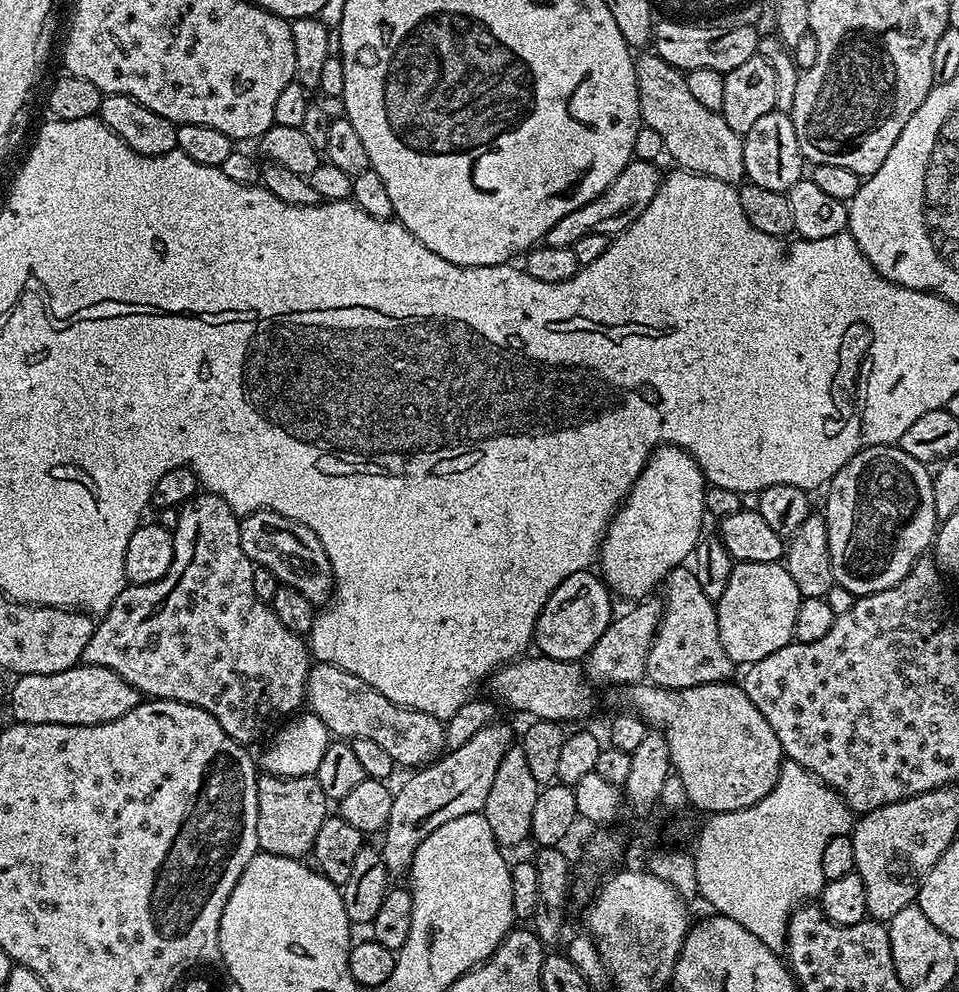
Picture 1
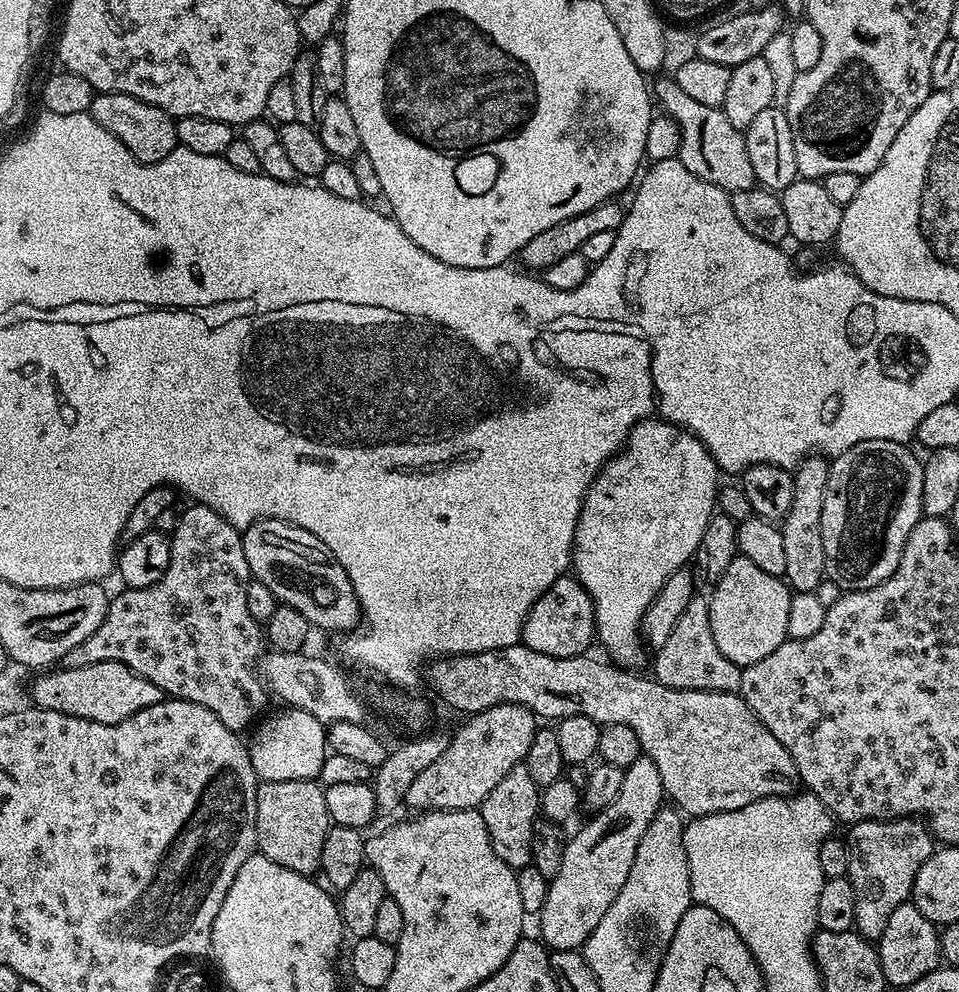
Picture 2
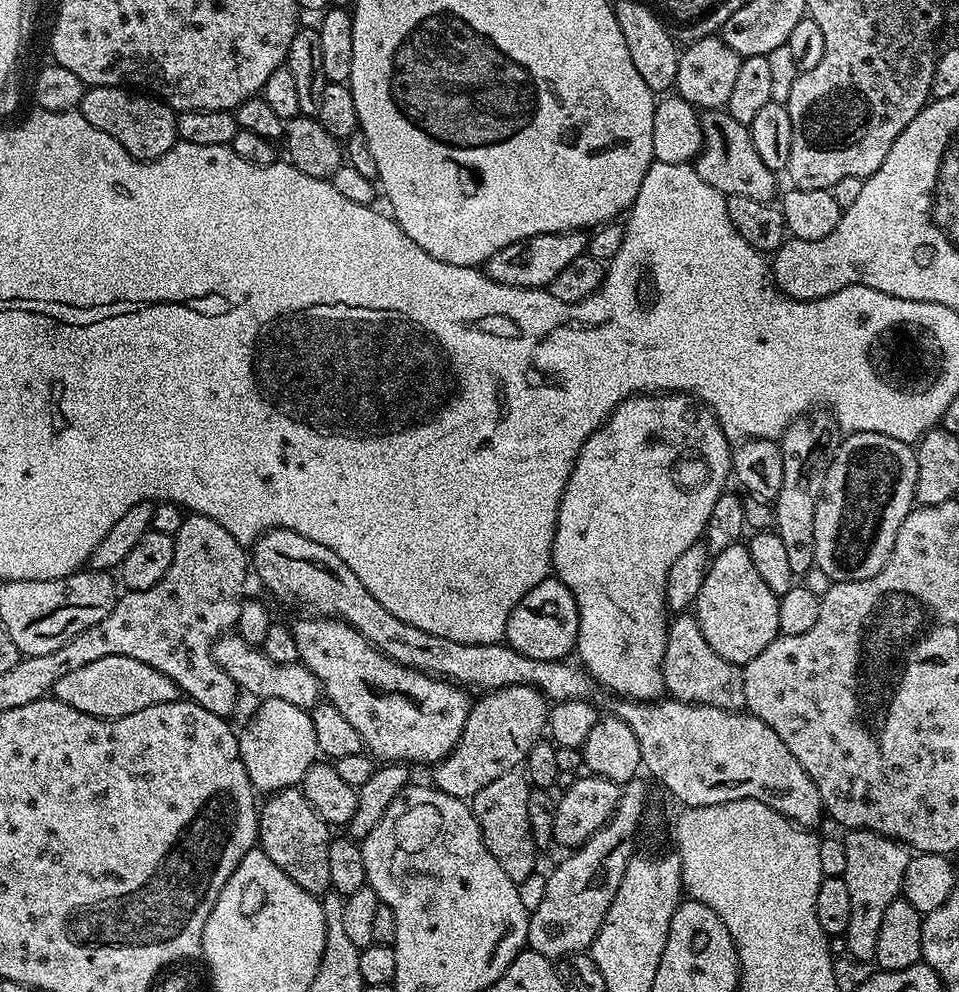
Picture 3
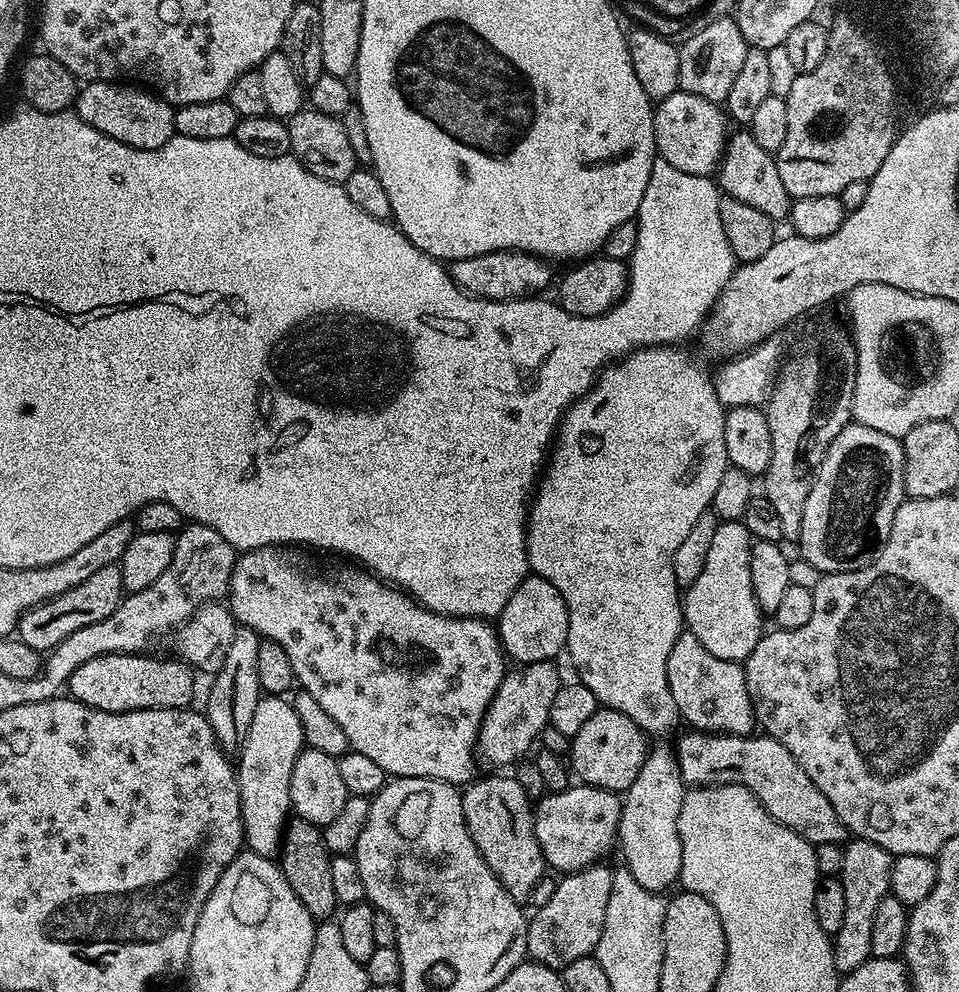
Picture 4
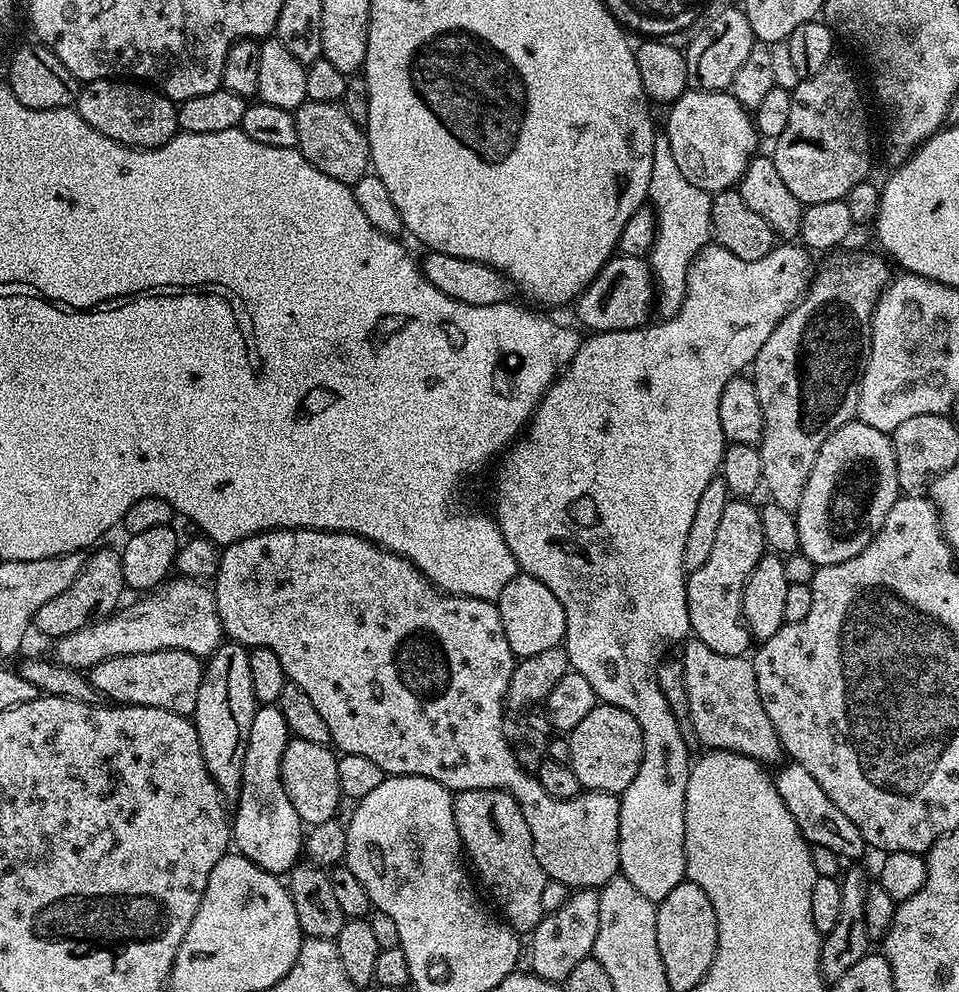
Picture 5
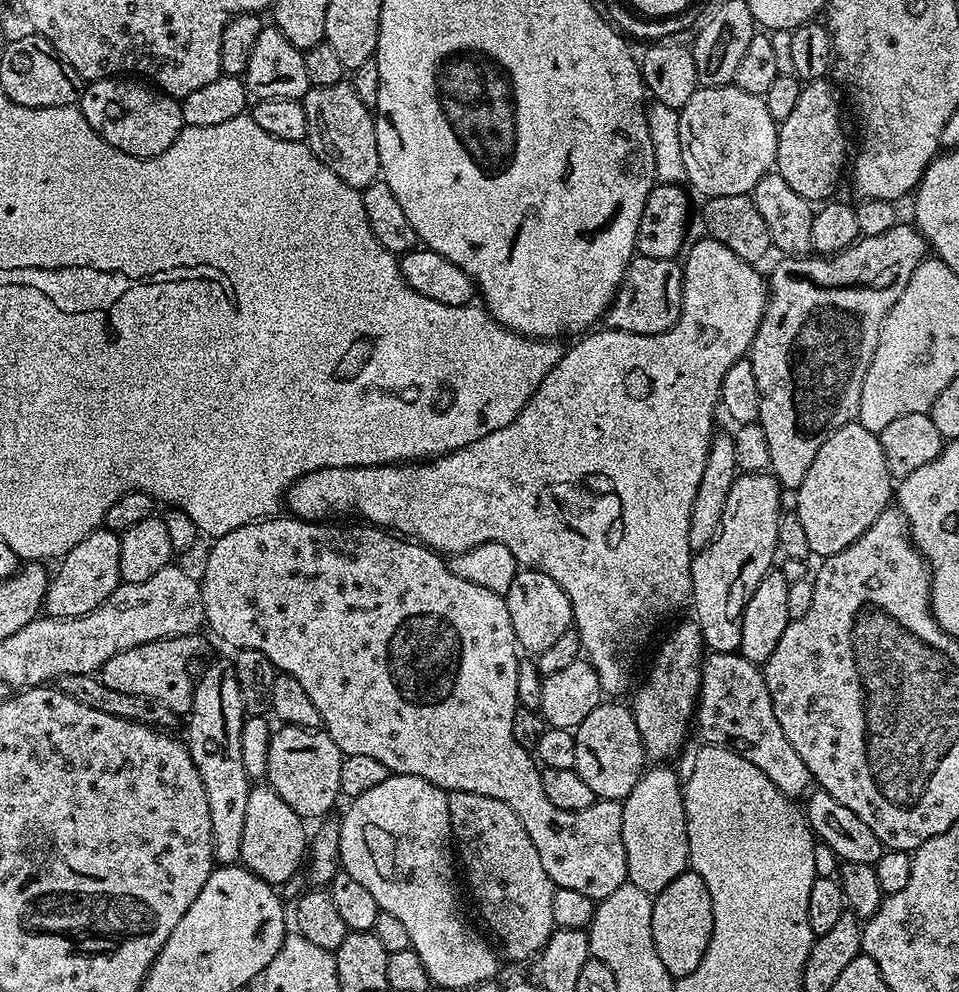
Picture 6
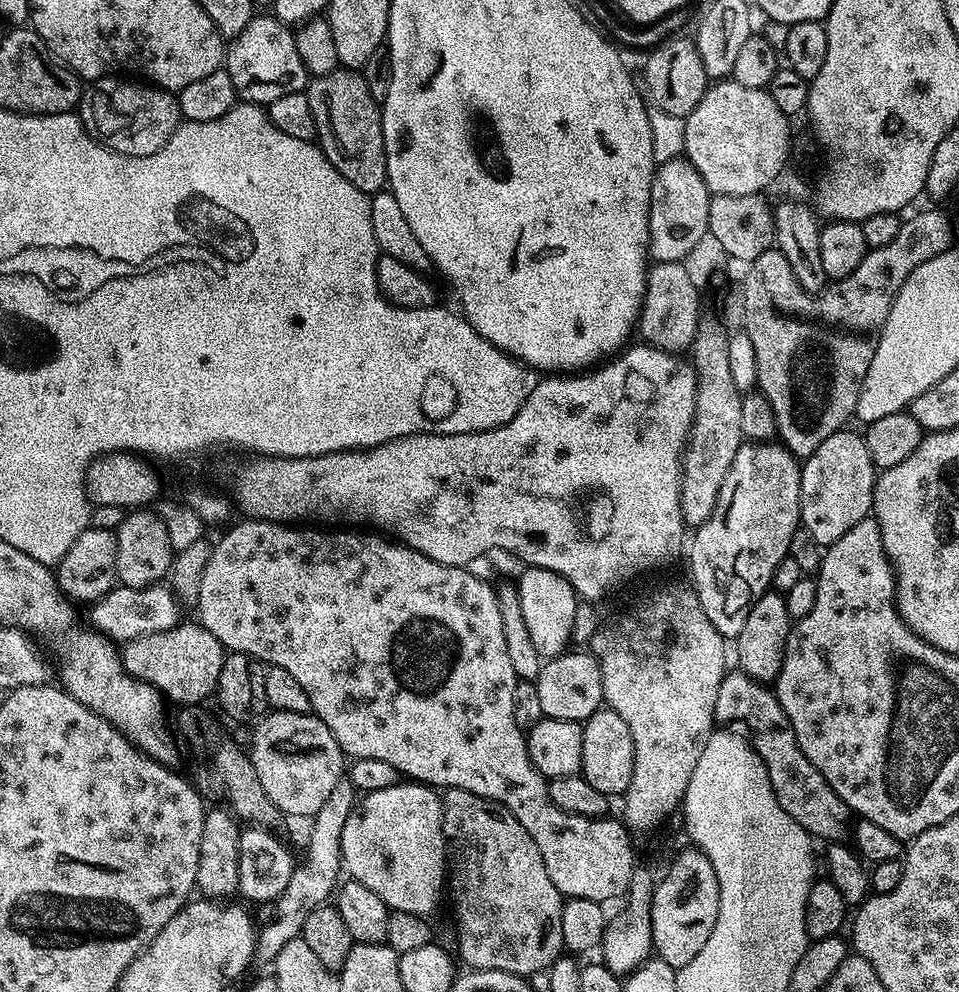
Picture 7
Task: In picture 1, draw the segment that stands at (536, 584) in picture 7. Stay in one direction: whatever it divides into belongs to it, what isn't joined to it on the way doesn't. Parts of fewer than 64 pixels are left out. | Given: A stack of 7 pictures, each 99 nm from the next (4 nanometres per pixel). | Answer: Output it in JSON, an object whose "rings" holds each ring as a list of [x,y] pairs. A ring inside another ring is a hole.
{"rings":[[[585,570],[570,574],[546,598],[546,606],[538,614],[534,648],[539,655],[555,660],[580,662],[592,651],[592,647],[606,634],[606,626],[614,619],[613,593],[595,571]]]}

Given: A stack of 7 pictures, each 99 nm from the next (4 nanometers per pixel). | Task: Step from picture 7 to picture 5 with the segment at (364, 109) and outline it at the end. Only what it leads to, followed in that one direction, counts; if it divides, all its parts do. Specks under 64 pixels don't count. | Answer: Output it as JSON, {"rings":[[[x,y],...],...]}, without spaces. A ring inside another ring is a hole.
{"rings":[[[307,99],[297,106],[294,115],[298,126],[296,147],[315,168],[322,170],[322,174],[330,174],[330,178],[349,186],[369,175],[370,157],[365,129],[356,124],[354,118],[350,118],[343,103],[331,104]]]}

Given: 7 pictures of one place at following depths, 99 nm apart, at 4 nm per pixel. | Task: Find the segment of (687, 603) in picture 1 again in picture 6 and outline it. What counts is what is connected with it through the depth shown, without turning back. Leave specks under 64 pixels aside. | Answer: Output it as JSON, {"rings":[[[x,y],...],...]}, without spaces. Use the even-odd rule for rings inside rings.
{"rings":[[[739,651],[705,655],[694,724],[700,727],[700,736],[704,739],[701,741],[705,745],[733,748],[739,756],[746,758],[746,762],[754,762],[754,766],[758,766],[758,770],[762,770],[784,796],[803,797],[813,787],[810,770],[806,770],[802,758],[798,758],[794,746],[790,746],[774,714],[774,702],[770,702],[770,690],[766,690],[763,671]]]}

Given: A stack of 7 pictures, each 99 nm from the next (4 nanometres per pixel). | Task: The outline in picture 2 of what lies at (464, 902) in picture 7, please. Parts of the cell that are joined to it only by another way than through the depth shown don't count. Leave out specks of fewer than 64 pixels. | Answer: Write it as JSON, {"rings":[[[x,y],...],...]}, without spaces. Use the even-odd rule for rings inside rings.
{"rings":[[[521,763],[514,766],[479,804],[478,811],[482,814],[482,822],[486,822],[494,854],[498,854],[498,858],[502,858],[502,862],[506,862],[513,870],[529,867],[533,863],[533,832],[541,811],[540,795],[541,789],[534,778],[530,778],[530,770],[526,770]]]}

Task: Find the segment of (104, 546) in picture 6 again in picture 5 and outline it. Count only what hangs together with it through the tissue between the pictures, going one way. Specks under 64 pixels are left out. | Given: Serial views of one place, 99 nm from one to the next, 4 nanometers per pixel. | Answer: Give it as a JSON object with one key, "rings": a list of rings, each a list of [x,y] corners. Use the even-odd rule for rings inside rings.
{"rings":[[[115,547],[99,548],[91,553],[93,556],[89,555],[85,559],[84,569],[78,574],[78,578],[74,578],[70,588],[62,590],[58,598],[46,602],[46,606],[38,610],[34,621],[35,631],[40,631],[44,636],[52,636],[51,638],[74,634],[74,630],[85,628],[93,620],[102,620],[121,607],[120,595],[126,592],[122,578],[122,558]]]}

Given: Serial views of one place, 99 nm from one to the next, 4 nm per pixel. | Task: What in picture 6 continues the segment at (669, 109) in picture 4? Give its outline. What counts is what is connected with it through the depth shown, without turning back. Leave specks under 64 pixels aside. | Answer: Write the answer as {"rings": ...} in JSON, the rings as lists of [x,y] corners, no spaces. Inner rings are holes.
{"rings":[[[700,86],[694,94],[690,94],[690,102],[686,102],[683,108],[679,109],[679,113],[678,142],[680,157],[686,166],[686,180],[701,192],[701,197],[749,195],[754,186],[758,186],[760,179],[773,171],[778,150],[778,121],[770,118],[770,110],[766,110],[763,96],[746,94],[746,90],[735,86],[722,88]]]}

